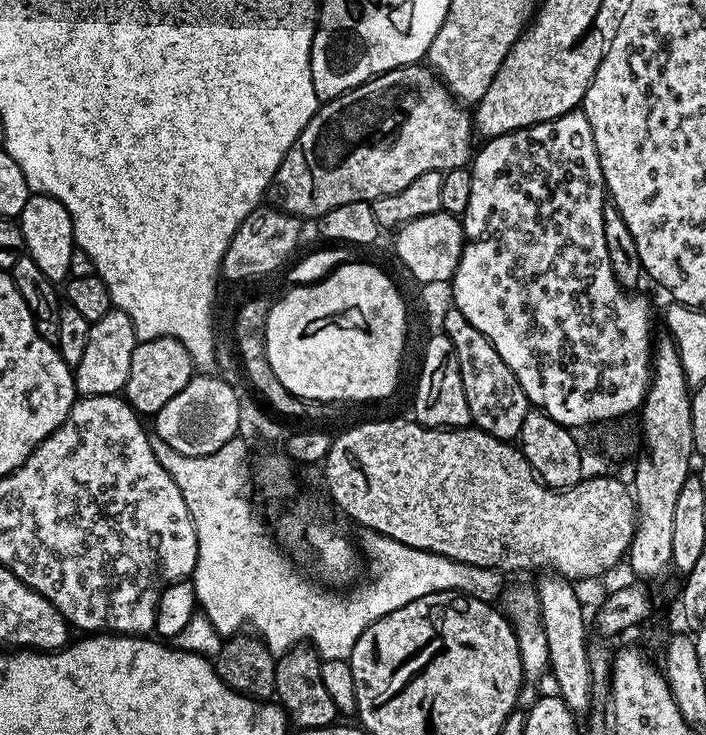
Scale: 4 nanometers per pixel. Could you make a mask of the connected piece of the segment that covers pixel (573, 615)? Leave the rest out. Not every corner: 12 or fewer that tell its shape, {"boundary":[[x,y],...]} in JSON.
{"boundary":[[573,581],[535,585],[550,676],[577,714],[592,702],[584,608]]}

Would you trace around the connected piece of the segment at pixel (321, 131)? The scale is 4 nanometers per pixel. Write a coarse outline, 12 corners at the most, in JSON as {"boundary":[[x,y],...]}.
{"boundary":[[431,67],[323,101],[282,158],[299,218],[465,167],[474,120]]}

